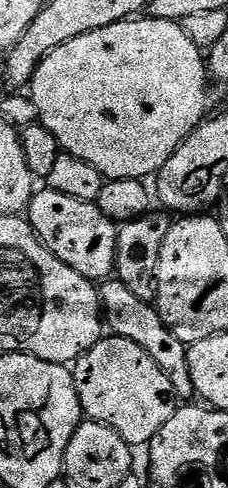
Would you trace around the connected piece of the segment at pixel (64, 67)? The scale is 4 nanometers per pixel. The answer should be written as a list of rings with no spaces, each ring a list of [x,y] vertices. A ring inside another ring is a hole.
[[[131,18],[116,22],[112,26],[104,26],[100,30],[92,30],[88,34],[80,34],[76,38],[64,42],[64,46],[49,52],[38,63],[38,69],[34,71],[34,79],[28,85],[28,95],[31,100],[36,102],[38,123],[43,124],[48,130],[52,130],[52,134],[56,134],[56,142],[62,152],[72,154],[76,158],[84,158],[84,162],[96,166],[96,170],[100,170],[100,174],[106,180],[132,178],[145,181],[146,176],[157,177],[164,162],[168,162],[168,158],[172,158],[176,149],[198,129],[203,120],[207,119],[208,113],[211,111],[211,109],[209,110],[210,87],[212,87],[212,81],[208,75],[208,64],[204,59],[203,49],[198,48],[196,42],[192,42],[192,38],[188,38],[188,34],[184,34],[181,23],[173,20]]]

